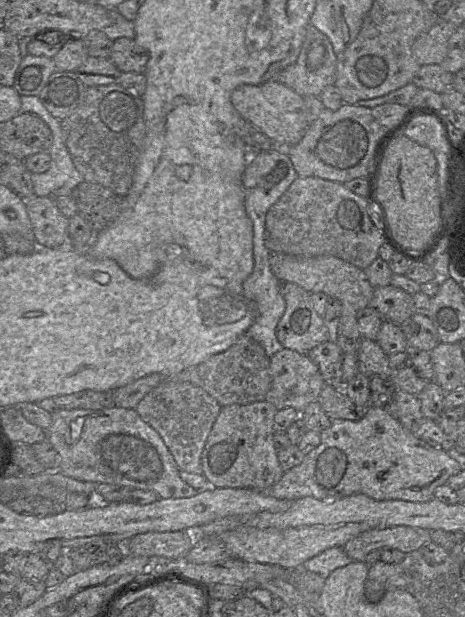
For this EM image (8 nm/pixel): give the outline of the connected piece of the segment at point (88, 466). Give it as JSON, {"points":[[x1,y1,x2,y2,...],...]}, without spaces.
{"points":[[111,406,109,408,101,410,90,410,90,409,57,409,51,413,52,421,50,426,45,430,46,439,53,445,59,454,59,465,58,470,46,470,46,471,60,471,62,474,81,481,90,481,95,483,107,483,122,485,133,489,144,489,154,491,158,494,159,498,189,498,197,494,197,490,185,483,180,477,180,470,176,465,174,457,165,445,161,436,158,432,153,429,150,425,144,422,138,415,135,409,127,409,117,406]]}

